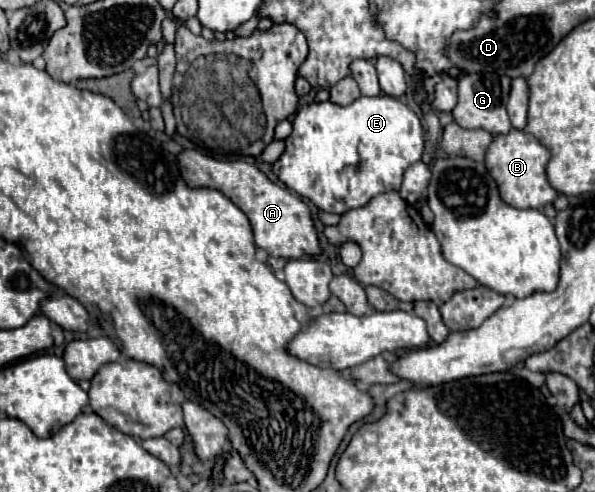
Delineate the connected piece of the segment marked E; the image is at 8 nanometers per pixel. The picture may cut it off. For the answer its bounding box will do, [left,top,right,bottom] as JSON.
[274,95,424,213]

